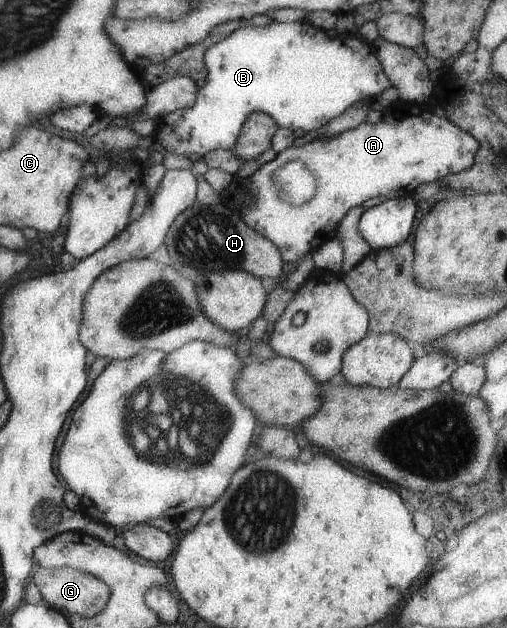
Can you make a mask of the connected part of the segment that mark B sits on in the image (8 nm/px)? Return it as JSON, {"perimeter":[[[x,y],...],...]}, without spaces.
{"perimeter":[[[305,18],[289,22],[271,21],[263,28],[237,28],[227,38],[213,44],[203,58],[203,64],[207,68],[207,83],[196,90],[193,106],[182,114],[169,114],[155,120],[153,138],[165,152],[196,154],[202,157],[217,148],[232,149],[244,120],[253,111],[268,114],[278,127],[291,129],[292,132],[303,130],[305,134],[321,128],[332,118],[339,116],[348,106],[355,104],[355,101],[373,103],[388,86],[392,86],[377,56],[361,38],[346,34],[332,34],[327,37],[323,30],[307,24]]]}

